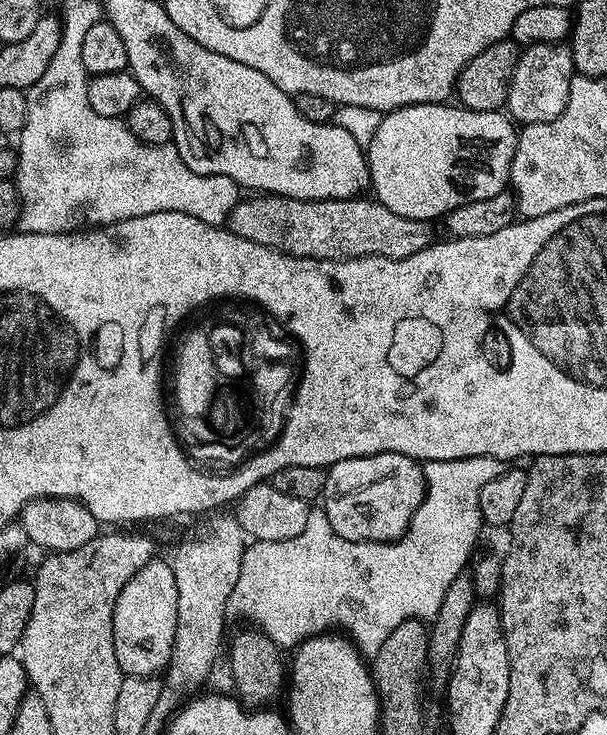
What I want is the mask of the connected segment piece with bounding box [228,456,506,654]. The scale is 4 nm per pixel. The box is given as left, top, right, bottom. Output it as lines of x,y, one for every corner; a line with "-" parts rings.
475,456
474,458
458,458
457,460
426,460
422,464
424,470
424,500
418,506
414,518
410,518
408,528
400,535
399,540
347,540
339,536
330,526
330,522
324,517
323,507
316,506
309,511
306,518
306,527
298,538
270,542
269,540
257,540
249,543
242,554
242,570
238,570
238,582
234,582
234,591
230,593
228,603
229,617
241,616
241,621
251,622
260,631
265,632
281,650
295,649
301,640
309,640
312,636
331,633
339,630
349,640
353,641
361,653
368,654
388,637
390,630
398,626
403,620
422,620
431,622
436,619
438,610
442,610
442,598
446,598
446,590
454,578
458,578
465,571
464,563
480,536
480,528
485,527
484,515
480,509
480,495
482,486
490,482
490,478
498,478
505,470
505,461
489,456

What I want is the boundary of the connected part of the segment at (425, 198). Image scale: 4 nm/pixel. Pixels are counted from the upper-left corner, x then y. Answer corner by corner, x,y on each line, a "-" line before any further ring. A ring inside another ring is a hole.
447,103
411,104
405,108
393,108
391,112
383,113
379,117
380,125
373,130
372,141
366,144
366,155
370,178
372,179
371,191
374,193
375,199
379,200
382,206
386,206
386,210
394,210
394,214
402,214
402,218
432,222
435,221
435,216
441,215
440,217
443,217
445,214
453,212
456,208
466,206
470,202
482,202
482,198
494,198
494,194
505,191
506,185
509,183
508,175
516,149
517,125
503,111
479,112
463,106
448,107

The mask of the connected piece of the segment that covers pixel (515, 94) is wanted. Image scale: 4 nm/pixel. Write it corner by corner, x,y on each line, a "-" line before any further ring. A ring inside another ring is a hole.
536,43
527,45
516,61
508,86
507,113
513,121
526,124
544,124
553,121
565,110
569,101
570,82
576,75
572,50
565,43

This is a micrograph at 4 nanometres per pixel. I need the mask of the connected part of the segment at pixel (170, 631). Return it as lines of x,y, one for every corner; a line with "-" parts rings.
154,558
138,574
134,574
126,586
122,586
122,594
118,594
118,602
114,602
114,654
118,654
118,666
125,676
155,677
163,673
172,658
174,630
178,622
178,585
174,583
174,570
167,559

